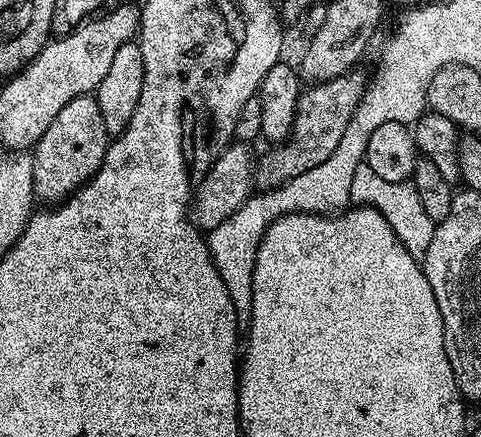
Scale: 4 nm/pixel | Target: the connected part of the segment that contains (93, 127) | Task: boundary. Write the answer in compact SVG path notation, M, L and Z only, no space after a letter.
M95 95L79 96L66 102L66 106L62 106L62 110L58 110L54 122L50 122L50 126L46 126L46 134L42 134L40 141L31 149L33 197L37 201L45 200L48 203L45 205L48 206L56 206L67 200L76 189L83 188L102 166L109 143L110 137L102 122L102 114L98 110Z

